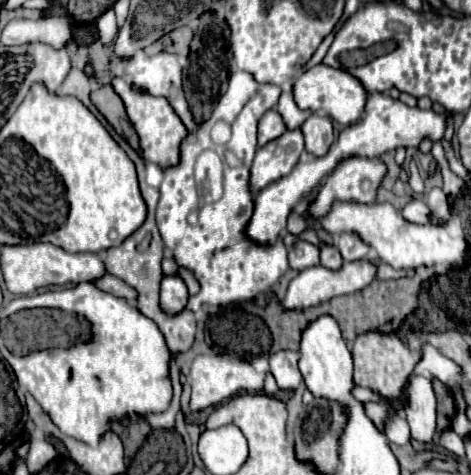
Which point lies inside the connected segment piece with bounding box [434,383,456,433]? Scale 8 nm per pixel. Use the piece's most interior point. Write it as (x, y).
(446, 410)

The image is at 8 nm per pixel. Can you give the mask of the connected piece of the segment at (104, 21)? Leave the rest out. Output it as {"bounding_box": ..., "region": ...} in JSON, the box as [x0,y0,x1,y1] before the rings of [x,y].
{"bounding_box":[96,9,118,45],"region":[[[108,9],[104,15],[98,17],[96,27],[98,27],[98,33],[100,33],[100,41],[102,41],[104,45],[110,45],[112,37],[114,37],[116,31],[118,31],[118,25],[116,25],[116,13],[114,13],[112,9]]]}

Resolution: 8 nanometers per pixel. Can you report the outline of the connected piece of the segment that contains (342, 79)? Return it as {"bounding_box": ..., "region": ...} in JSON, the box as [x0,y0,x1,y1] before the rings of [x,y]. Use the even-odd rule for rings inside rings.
{"bounding_box":[292,63,368,127],"region":[[[324,63],[314,65],[308,71],[304,71],[302,75],[298,75],[292,83],[292,93],[294,93],[294,101],[300,109],[310,109],[310,111],[324,109],[334,121],[338,121],[344,127],[354,125],[360,119],[360,115],[364,113],[366,97],[368,97],[356,77],[348,75],[348,71],[344,71],[344,69],[334,69]]]}

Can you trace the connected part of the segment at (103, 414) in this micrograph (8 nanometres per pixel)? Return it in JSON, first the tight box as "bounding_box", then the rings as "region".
{"bounding_box":[2,283,172,447],"region":[[[78,283],[68,289],[16,297],[2,309],[2,317],[18,309],[28,309],[28,307],[58,307],[62,311],[76,313],[90,325],[90,339],[75,344],[76,347],[70,347],[64,353],[56,354],[55,350],[52,352],[41,350],[26,357],[4,355],[4,359],[14,369],[18,385],[24,387],[40,403],[40,407],[50,415],[52,423],[64,435],[96,447],[96,443],[100,441],[100,435],[104,435],[104,431],[110,429],[110,421],[120,419],[124,415],[144,415],[150,411],[158,411],[158,413],[166,411],[172,399],[172,385],[168,377],[170,353],[166,349],[160,329],[150,319],[144,319],[144,315],[140,315],[140,311],[136,311],[134,305],[130,305],[126,299],[108,295],[92,287],[92,283]]]}

